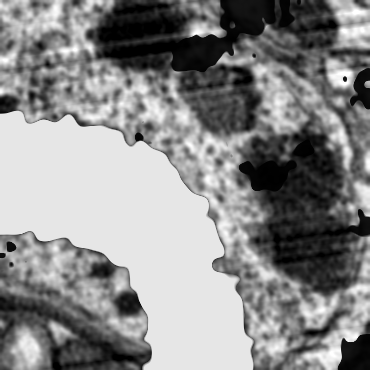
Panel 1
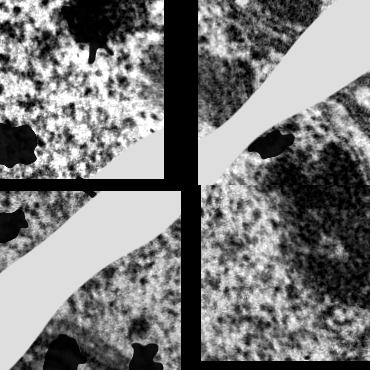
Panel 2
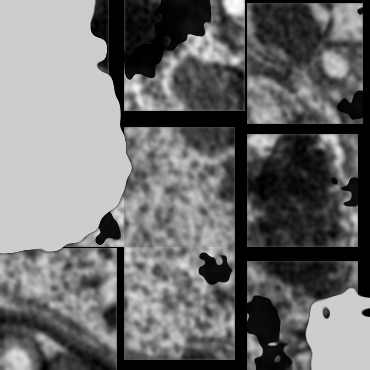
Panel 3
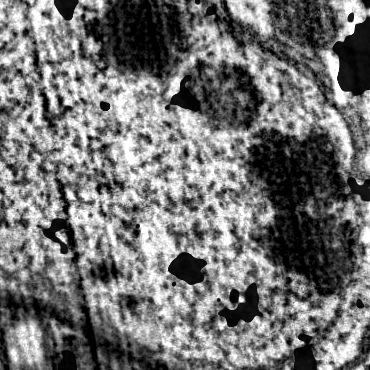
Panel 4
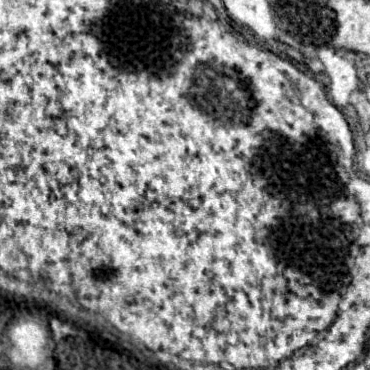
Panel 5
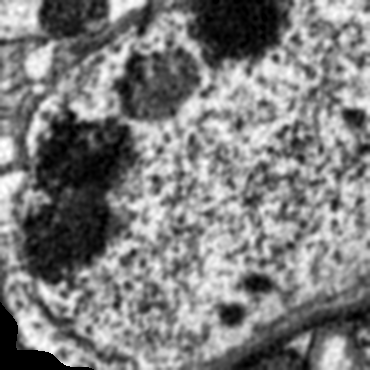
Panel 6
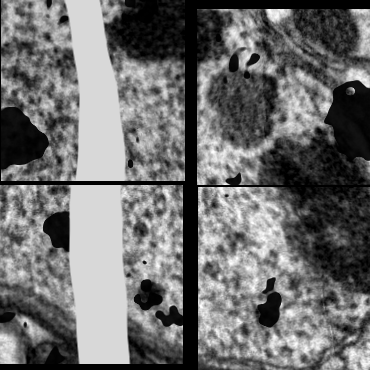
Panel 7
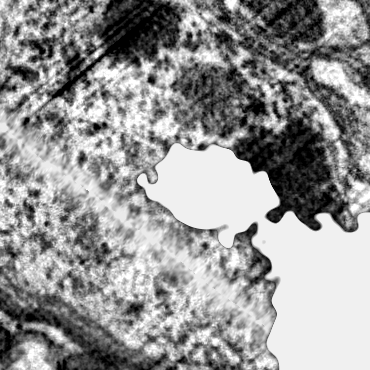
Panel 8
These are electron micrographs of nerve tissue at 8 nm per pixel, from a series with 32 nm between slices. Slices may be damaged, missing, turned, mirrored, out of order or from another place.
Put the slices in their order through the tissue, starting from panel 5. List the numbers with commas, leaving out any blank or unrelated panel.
5, 4, 6, 1, 3, 7, 2, 8

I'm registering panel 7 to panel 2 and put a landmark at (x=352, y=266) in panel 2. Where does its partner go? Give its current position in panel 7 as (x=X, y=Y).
(x=360, y=253)

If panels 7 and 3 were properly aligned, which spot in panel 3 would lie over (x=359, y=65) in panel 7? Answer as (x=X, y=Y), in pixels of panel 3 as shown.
(x=332, y=49)

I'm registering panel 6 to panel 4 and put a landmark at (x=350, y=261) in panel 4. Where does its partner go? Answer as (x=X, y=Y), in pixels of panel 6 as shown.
(x=28, y=249)

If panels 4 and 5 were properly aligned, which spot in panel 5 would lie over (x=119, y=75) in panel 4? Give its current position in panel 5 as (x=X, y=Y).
(x=119, y=75)

